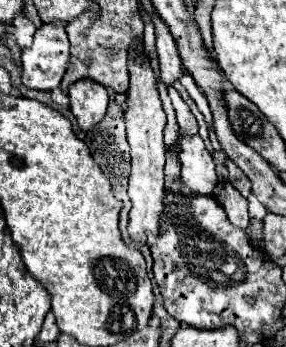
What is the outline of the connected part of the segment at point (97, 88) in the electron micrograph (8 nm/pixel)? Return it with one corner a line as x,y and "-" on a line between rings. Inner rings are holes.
80,79
68,91
70,109
80,125
80,129
88,131
106,115
108,107
108,91
104,85
92,79

